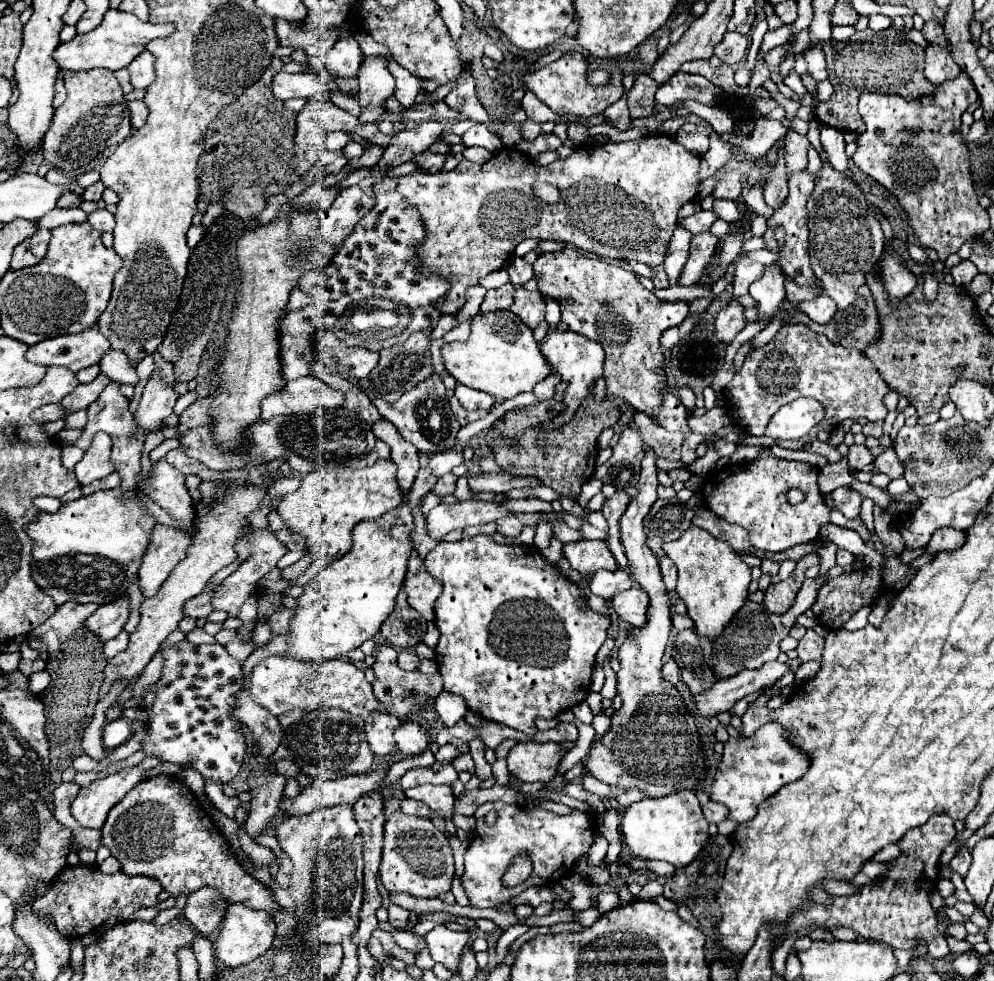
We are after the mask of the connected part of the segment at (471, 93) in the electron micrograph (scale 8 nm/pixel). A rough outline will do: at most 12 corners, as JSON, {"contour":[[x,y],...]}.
{"contour":[[466,69],[444,97],[460,119],[488,121],[474,91],[474,77]]}

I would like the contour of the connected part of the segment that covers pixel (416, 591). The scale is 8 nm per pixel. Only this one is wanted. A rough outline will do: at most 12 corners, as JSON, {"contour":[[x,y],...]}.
{"contour":[[418,551],[410,555],[404,591],[410,607],[434,621],[442,583]]}

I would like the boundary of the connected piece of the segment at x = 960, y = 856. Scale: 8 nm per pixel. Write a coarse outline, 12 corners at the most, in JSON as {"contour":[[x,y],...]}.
{"contour":[[966,845],[952,857],[950,867],[962,877],[970,867],[970,851]]}

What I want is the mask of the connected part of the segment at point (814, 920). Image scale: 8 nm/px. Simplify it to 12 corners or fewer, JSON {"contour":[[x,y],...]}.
{"contour":[[942,813],[898,841],[902,855],[860,895],[808,903],[786,933],[842,925],[934,959],[950,949],[928,895],[956,835]]}

